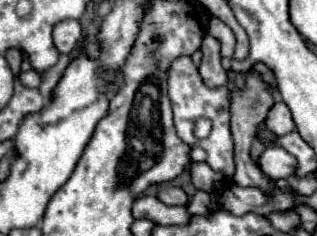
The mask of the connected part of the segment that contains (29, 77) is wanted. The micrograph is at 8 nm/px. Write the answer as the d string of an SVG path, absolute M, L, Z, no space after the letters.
M28 70L28 72L22 72L20 74L20 82L24 86L28 86L28 88L38 88L42 80L40 80L40 74L36 70Z

